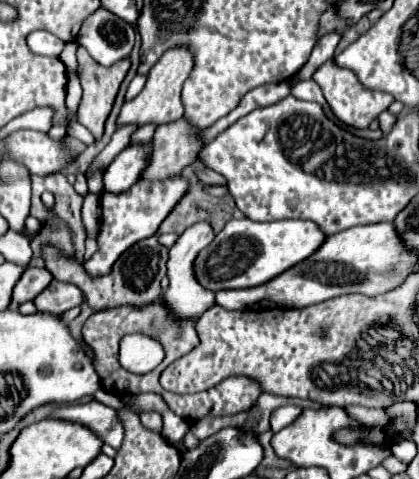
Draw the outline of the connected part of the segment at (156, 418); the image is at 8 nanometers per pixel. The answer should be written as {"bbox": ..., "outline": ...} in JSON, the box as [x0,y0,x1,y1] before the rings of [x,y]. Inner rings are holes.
{"bbox":[140,411,162,433],"outline":[[[142,411],[140,419],[146,429],[152,429],[154,433],[162,431],[162,415],[158,411]]]}

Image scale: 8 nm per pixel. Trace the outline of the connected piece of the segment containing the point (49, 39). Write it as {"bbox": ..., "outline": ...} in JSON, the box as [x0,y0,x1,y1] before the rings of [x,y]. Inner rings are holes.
{"bbox":[28,31,64,57],"outline":[[[32,31],[28,35],[28,47],[38,53],[38,55],[48,55],[48,57],[58,57],[62,47],[64,47],[64,41],[60,41],[58,37],[54,37],[52,33],[48,31]]]}

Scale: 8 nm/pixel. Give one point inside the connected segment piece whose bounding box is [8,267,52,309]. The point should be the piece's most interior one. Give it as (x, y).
(35, 280)

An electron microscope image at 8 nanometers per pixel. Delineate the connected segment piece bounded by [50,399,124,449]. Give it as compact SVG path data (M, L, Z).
M92 399L90 403L70 403L70 405L60 405L54 409L50 415L52 419L60 421L76 421L78 425L88 425L94 433L100 433L100 439L114 449L120 447L124 429L116 417L116 411L102 405L100 401Z

